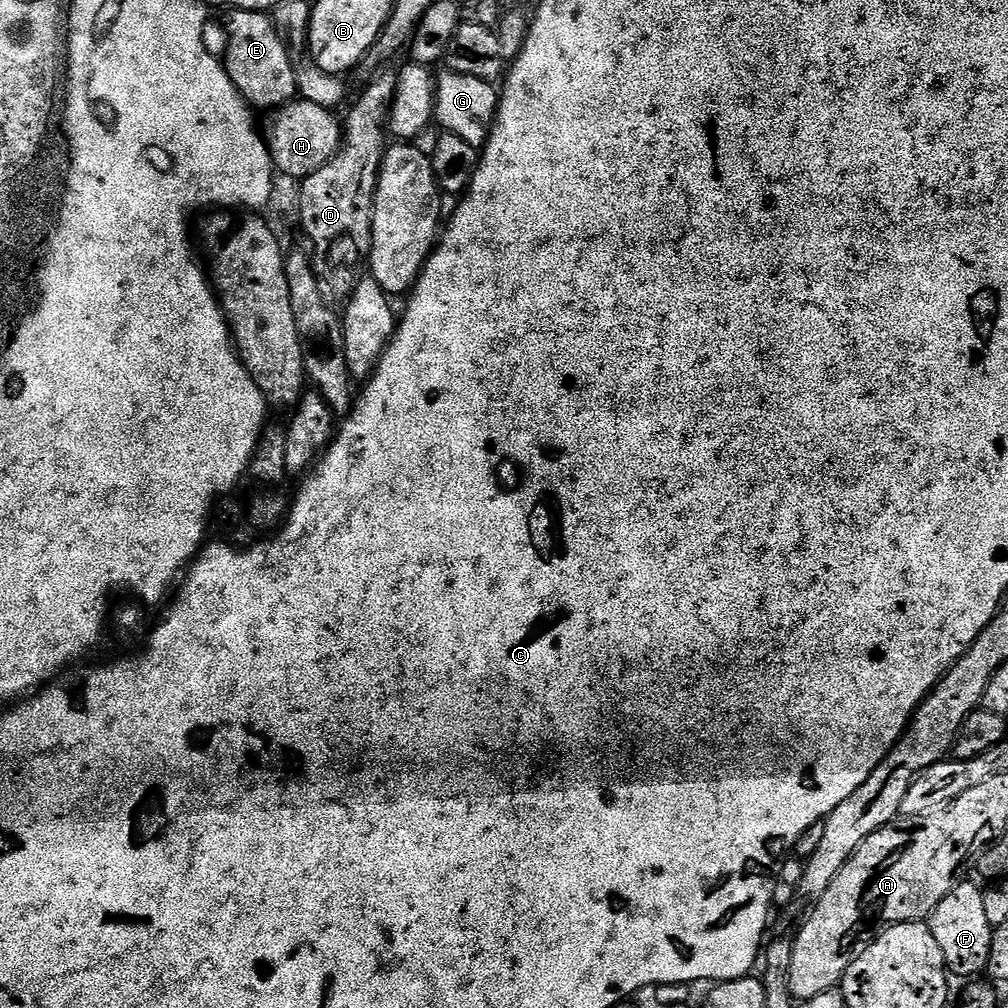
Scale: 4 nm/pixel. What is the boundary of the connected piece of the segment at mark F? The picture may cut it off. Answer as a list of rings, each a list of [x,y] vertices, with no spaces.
[[[957,883],[956,887],[950,890],[950,894],[946,894],[942,902],[938,902],[926,923],[938,941],[938,946],[942,946],[944,967],[949,973],[953,977],[976,978],[988,967],[993,928],[986,919],[981,885],[964,883]]]

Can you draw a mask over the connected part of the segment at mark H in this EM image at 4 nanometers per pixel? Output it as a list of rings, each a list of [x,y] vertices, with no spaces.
[[[298,98],[271,113],[264,137],[271,154],[275,171],[303,181],[316,173],[333,157],[343,143],[343,125],[329,108],[318,106],[303,98]]]

